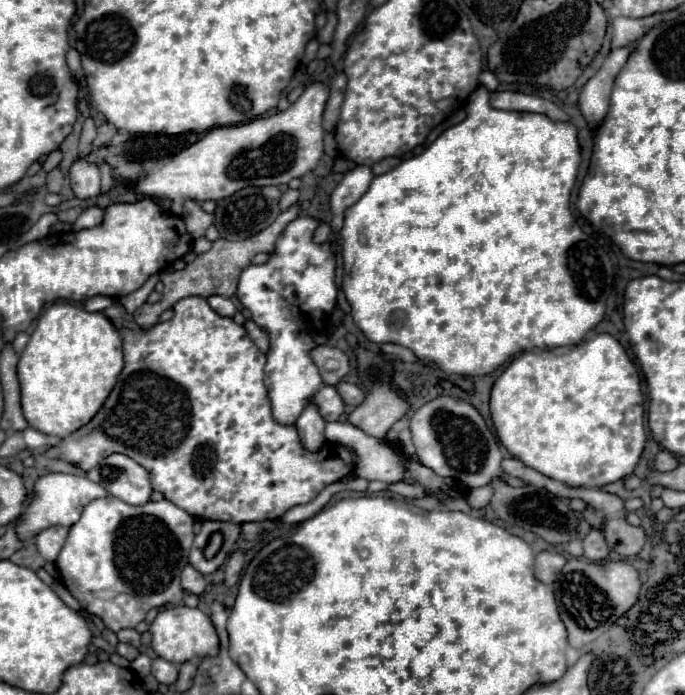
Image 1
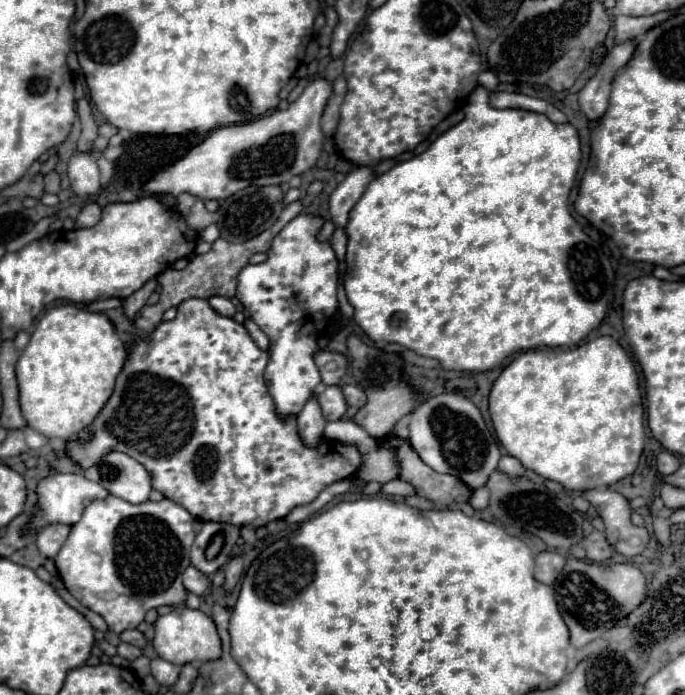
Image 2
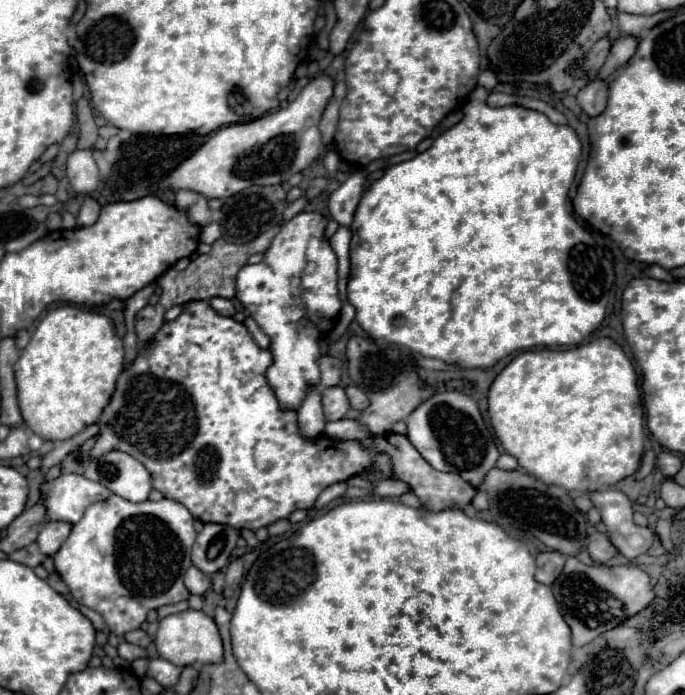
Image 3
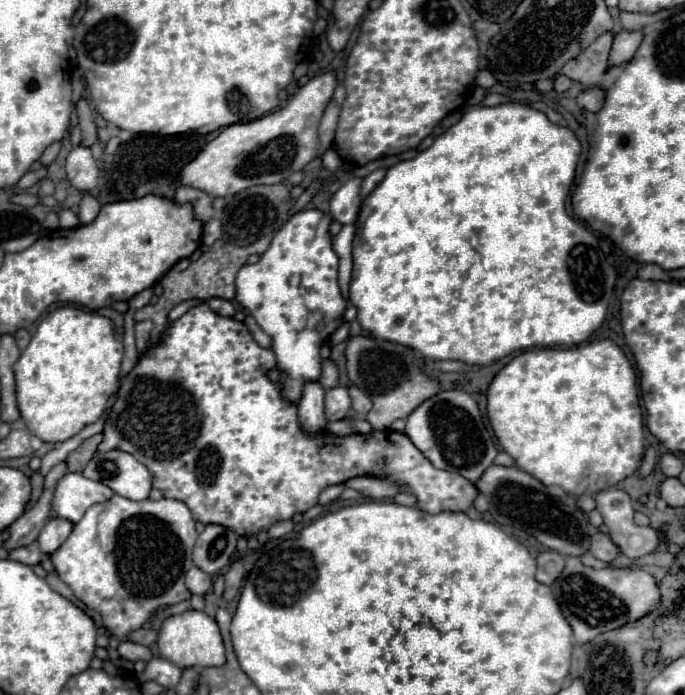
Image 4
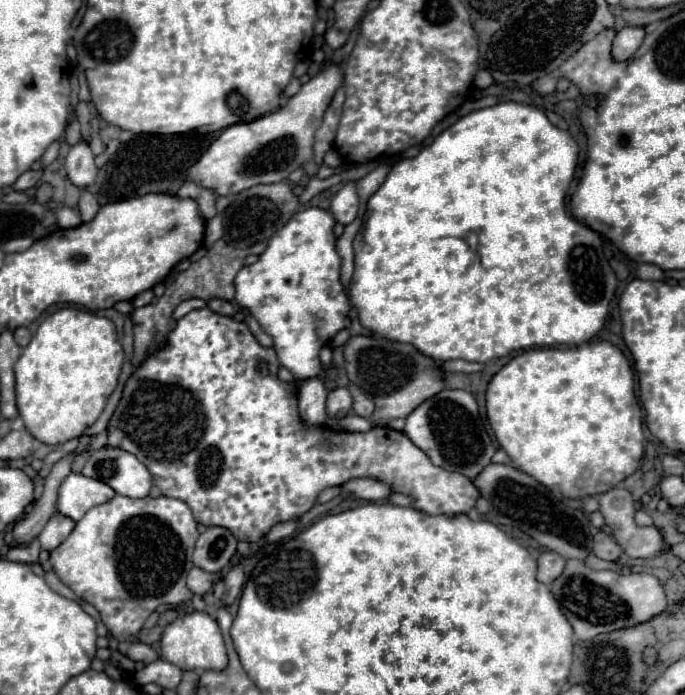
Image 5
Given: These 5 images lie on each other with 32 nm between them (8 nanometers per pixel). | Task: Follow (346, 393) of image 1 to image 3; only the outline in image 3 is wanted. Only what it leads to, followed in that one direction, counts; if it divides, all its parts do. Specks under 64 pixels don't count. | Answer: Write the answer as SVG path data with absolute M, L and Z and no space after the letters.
M350 385L346 388L346 392L348 392L348 398L350 398L350 406L356 412L364 412L368 408L370 400L368 400L368 396L366 396L364 390L360 390L356 385Z

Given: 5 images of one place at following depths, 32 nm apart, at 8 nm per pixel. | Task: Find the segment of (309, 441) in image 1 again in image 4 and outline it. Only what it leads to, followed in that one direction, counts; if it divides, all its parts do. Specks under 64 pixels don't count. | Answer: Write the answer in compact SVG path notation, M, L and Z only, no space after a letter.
M318 380L306 382L302 390L302 398L298 402L298 416L300 424L308 432L324 430L328 420L324 416L324 386Z

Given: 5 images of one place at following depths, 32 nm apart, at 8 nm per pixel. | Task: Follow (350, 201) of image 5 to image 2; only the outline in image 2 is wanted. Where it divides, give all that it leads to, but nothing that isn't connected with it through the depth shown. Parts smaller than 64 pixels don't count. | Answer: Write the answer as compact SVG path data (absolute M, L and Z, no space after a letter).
M356 168L352 170L346 180L332 192L330 196L330 214L332 220L338 228L344 228L350 220L350 210L356 206L356 200L360 200L360 196L364 194L366 186L372 180L372 172L370 168Z

